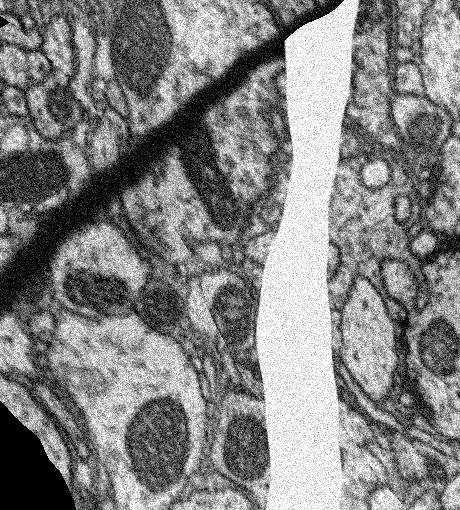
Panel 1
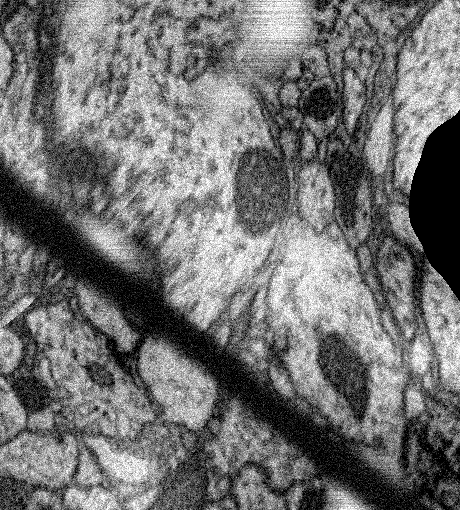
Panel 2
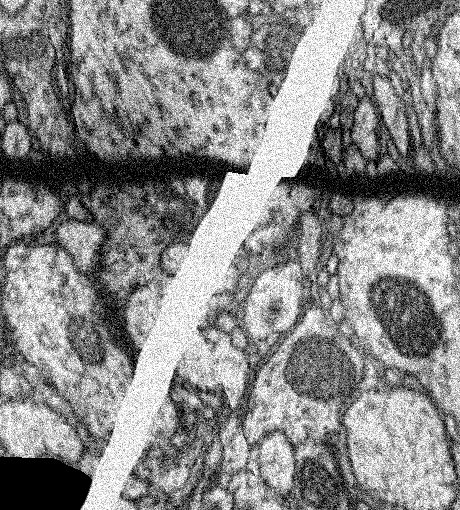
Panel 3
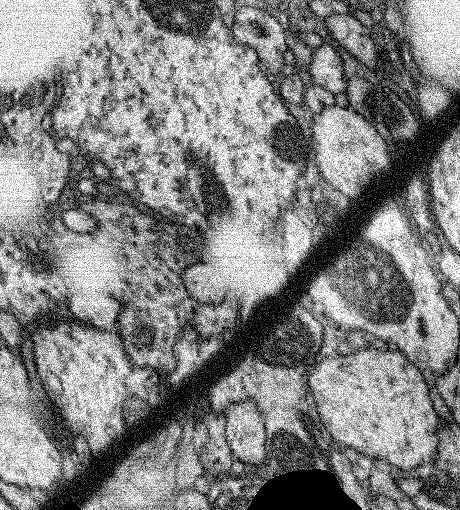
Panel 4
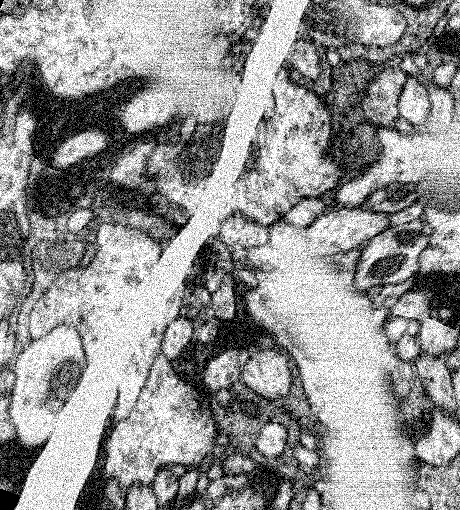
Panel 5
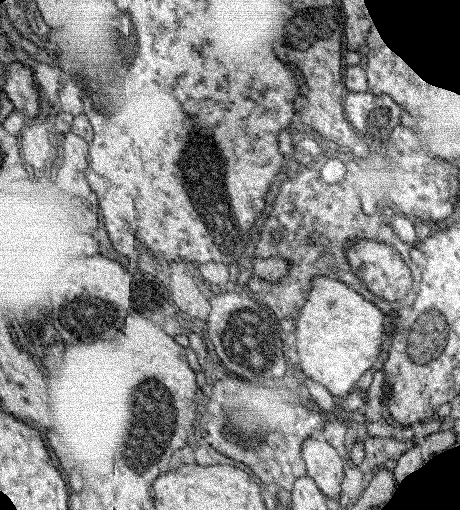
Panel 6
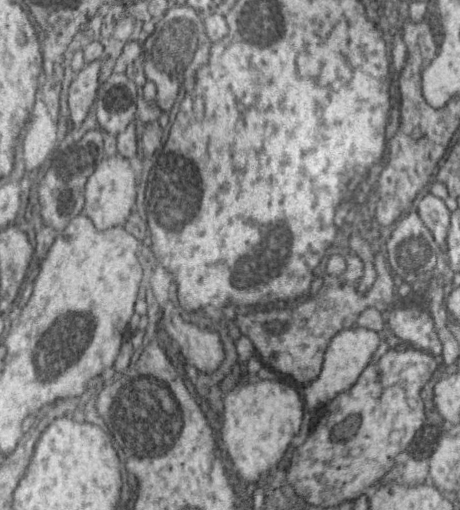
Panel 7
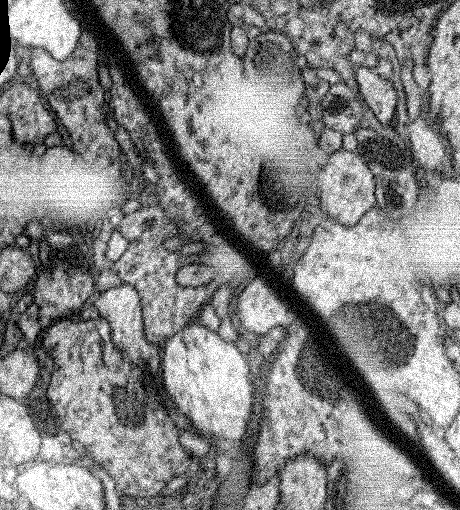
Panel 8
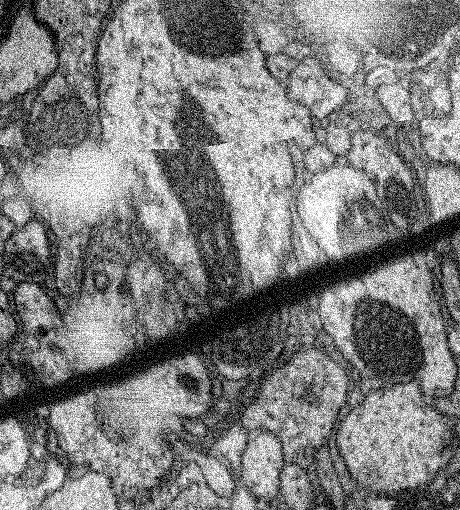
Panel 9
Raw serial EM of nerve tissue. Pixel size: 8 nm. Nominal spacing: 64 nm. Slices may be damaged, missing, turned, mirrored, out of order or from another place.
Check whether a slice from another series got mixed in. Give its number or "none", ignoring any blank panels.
5

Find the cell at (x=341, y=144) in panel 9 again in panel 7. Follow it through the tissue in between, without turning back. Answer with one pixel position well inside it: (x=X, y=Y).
(x=116, y=104)

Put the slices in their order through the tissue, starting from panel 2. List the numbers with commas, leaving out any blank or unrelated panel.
2, 7, 8, 3, 4, 1, 6, 9

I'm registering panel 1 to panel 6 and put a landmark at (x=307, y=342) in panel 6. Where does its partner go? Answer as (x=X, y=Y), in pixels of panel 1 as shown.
(x=347, y=334)

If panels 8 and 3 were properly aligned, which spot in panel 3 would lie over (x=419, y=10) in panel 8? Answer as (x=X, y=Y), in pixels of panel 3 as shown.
(x=424, y=15)

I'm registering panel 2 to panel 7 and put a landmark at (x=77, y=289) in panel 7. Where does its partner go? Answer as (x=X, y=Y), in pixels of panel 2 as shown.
(x=334, y=303)

